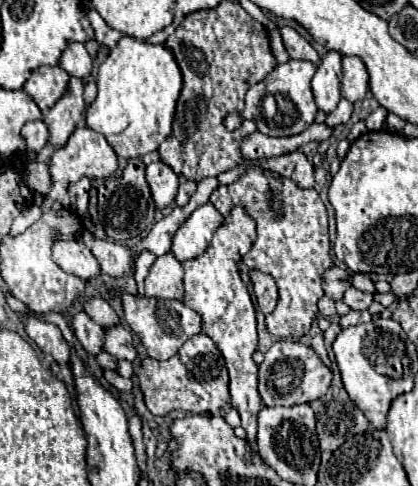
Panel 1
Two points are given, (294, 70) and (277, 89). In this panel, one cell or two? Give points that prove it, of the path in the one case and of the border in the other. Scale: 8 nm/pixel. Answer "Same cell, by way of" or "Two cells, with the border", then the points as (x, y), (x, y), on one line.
Same cell, by way of (284, 87)

